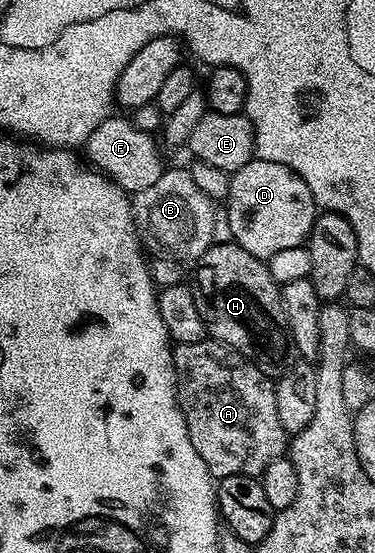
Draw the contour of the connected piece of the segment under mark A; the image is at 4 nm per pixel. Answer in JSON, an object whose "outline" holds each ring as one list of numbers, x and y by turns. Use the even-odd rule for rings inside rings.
{"outline":[[205,340,194,344,177,345,172,351,172,363,176,369,176,399,180,405,182,416,186,420,186,432,190,432,190,444,194,444,194,452,198,452,198,456,202,456,202,460,206,460,206,468,212,473,213,479,219,480,226,476,238,476,239,474,259,476,264,473,267,466,274,464,274,460,285,457,290,446,290,438,289,435,284,433,282,424,278,420,278,404,274,404,276,387,273,379,266,377,262,372,258,372,258,368,249,358,243,358,239,352,228,346,223,346,221,342]]}

